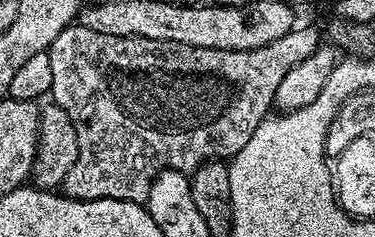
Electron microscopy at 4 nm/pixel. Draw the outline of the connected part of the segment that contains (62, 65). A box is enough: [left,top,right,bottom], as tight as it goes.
[47,23,321,205]

